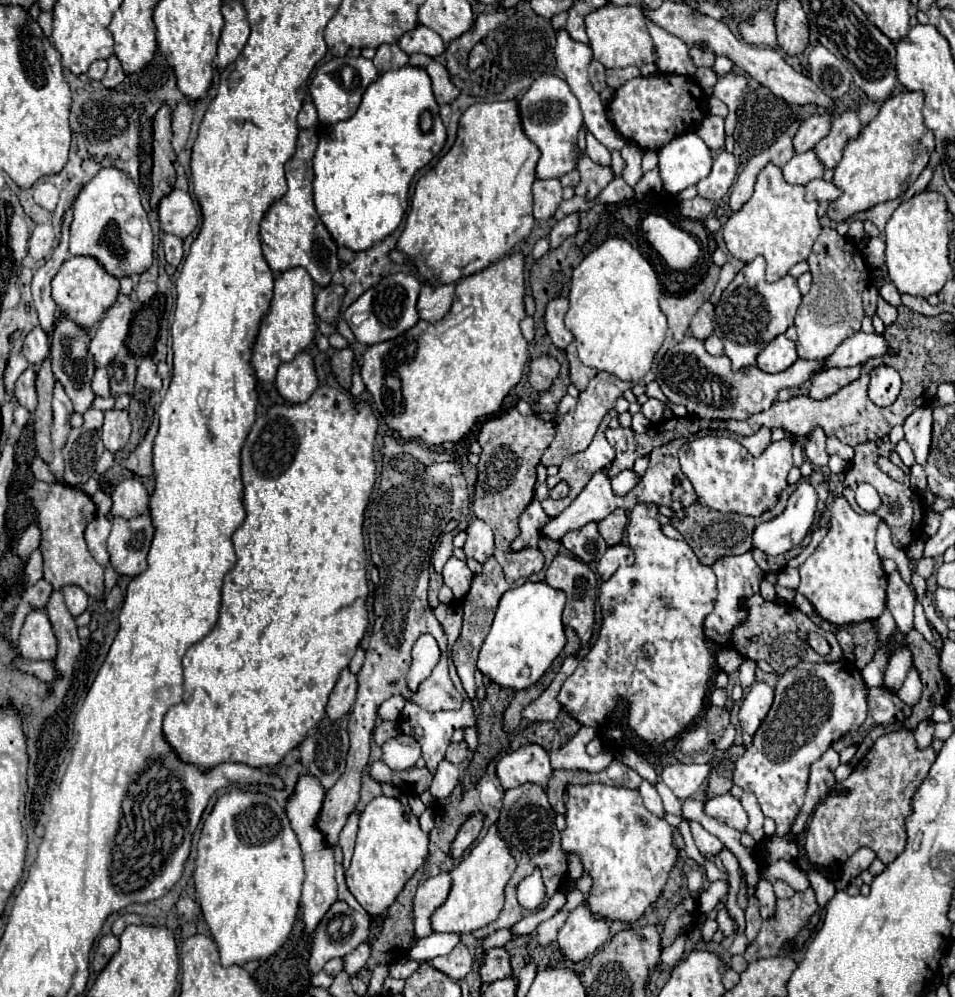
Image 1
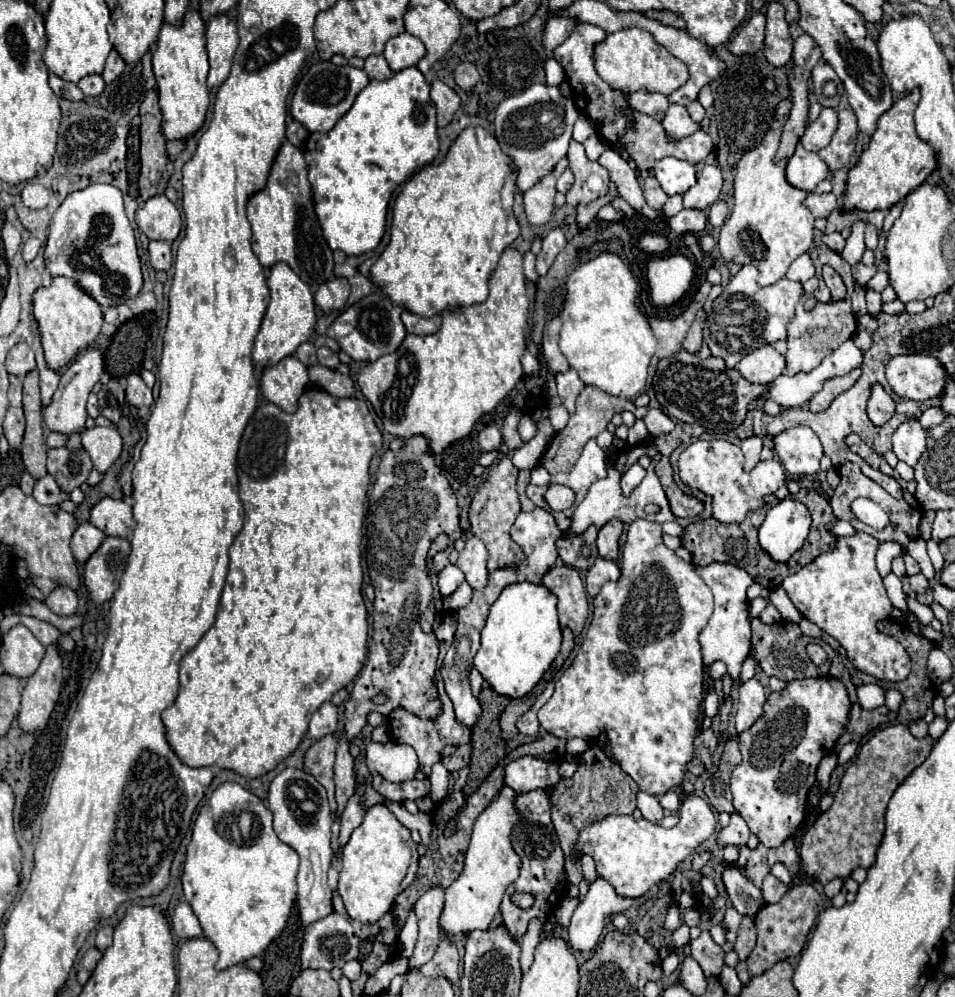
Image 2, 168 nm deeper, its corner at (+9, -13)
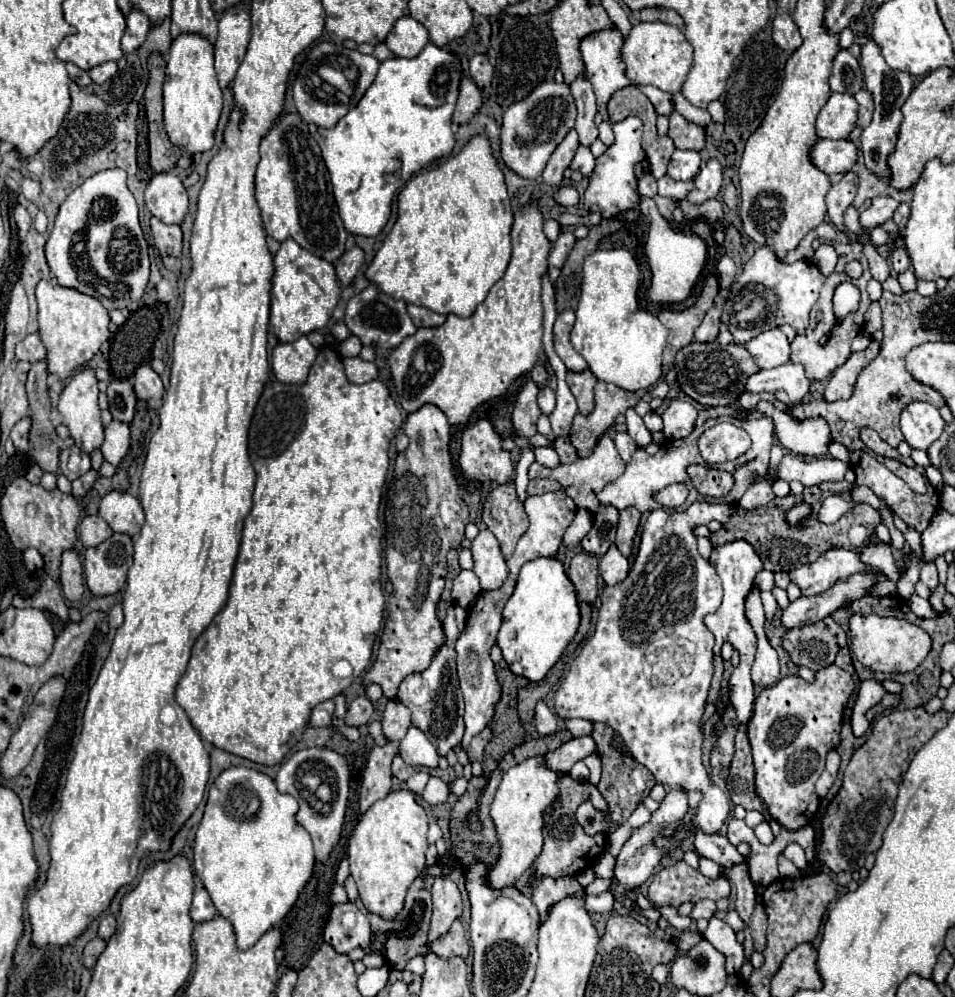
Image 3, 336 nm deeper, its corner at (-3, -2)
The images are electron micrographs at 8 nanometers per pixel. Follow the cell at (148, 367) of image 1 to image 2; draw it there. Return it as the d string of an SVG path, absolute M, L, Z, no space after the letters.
M132 373L126 377L128 387L126 387L126 401L134 407L150 407L152 405L152 391L146 387L140 375Z

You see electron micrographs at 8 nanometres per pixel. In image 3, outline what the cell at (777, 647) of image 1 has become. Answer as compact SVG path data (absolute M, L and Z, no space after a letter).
M832 618L786 630L782 638L784 650L790 654L796 666L820 670L834 664L840 648L846 646L846 632Z

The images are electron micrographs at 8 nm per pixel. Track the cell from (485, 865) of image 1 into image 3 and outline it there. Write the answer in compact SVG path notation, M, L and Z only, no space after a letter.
M528 758L518 766L512 766L494 796L494 802L490 806L490 816L496 824L496 834L500 842L500 856L494 866L490 866L486 874L486 886L494 890L502 890L506 886L512 886L534 862L536 856L542 852L542 812L552 804L556 798L556 780L560 778L560 772L552 772L544 768L542 758Z

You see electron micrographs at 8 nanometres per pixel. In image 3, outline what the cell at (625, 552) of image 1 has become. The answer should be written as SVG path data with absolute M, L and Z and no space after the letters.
M612 544L612 546L608 548L608 552L600 558L598 568L600 568L602 580L604 580L608 586L614 586L614 584L622 582L622 580L628 576L630 564L628 564L628 558L622 556L620 550Z

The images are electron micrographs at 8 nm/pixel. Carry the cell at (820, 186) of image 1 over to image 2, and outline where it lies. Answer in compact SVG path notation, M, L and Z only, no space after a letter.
M808 193L806 197L806 207L812 211L814 217L828 217L838 205L838 199L834 197L834 193Z

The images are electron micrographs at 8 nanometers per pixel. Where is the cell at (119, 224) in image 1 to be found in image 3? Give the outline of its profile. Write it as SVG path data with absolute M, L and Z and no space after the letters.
M120 168L102 170L84 180L62 202L54 230L46 242L46 260L60 286L76 288L88 296L98 298L106 310L126 308L130 302L140 300L150 276L148 244L138 222L138 204L126 186L126 172Z

